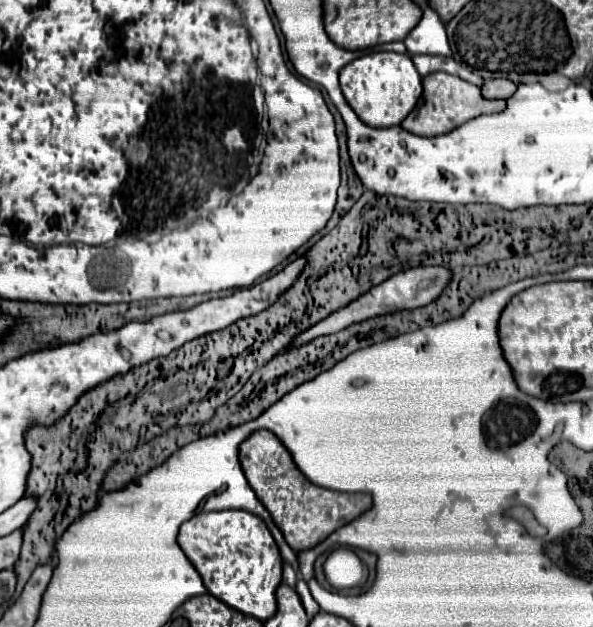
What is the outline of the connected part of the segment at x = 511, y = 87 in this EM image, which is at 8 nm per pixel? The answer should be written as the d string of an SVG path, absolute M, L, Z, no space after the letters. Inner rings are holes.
M506 78L486 80L482 84L482 96L486 98L510 98L514 92L516 92L516 84Z

